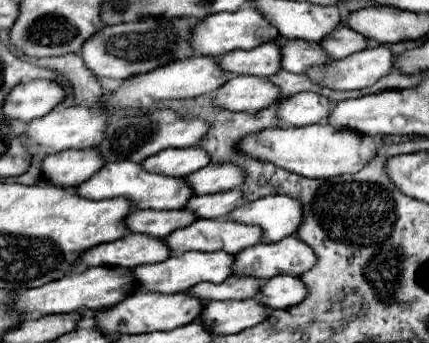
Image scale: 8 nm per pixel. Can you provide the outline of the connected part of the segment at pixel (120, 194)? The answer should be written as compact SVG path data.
M129 160L105 164L99 172L95 172L95 176L91 176L91 180L85 180L83 184L79 184L75 188L75 194L81 194L83 198L89 198L89 200L127 198L129 202L133 202L135 208L141 208L141 210L147 210L147 208L151 208L151 210L183 208L187 204L187 200L193 196L191 188L185 184L183 178L151 174L151 172L145 172L141 168L141 164L129 162Z

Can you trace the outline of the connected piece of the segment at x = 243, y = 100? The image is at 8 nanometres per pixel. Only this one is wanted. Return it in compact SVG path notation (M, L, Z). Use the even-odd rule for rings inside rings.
M235 76L227 80L215 94L213 106L231 112L257 112L279 98L279 88L259 76Z

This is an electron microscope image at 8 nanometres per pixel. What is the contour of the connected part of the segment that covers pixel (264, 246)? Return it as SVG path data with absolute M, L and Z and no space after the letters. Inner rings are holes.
M295 236L279 242L259 242L233 256L233 274L269 280L277 274L301 276L315 264L313 250Z

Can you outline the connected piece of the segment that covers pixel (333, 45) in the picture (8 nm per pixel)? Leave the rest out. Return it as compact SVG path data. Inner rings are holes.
M339 26L335 32L331 32L331 36L327 36L327 40L323 40L323 48L327 48L327 56L331 56L331 60L339 60L339 58L347 58L359 50L367 48L367 38L361 36L359 32L347 28L347 26Z

